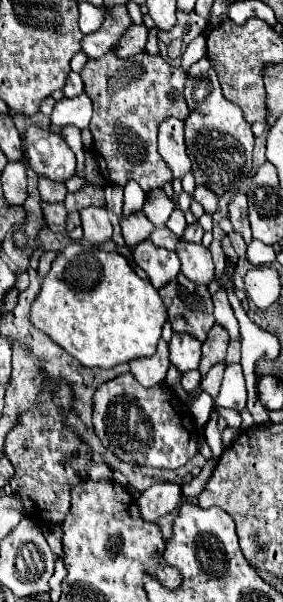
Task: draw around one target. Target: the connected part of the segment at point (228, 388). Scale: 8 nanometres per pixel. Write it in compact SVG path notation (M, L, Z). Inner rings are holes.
M231 364L225 368L221 392L215 400L223 408L233 408L233 410L243 410L247 404L247 390L245 390L245 378L241 372L241 364Z

